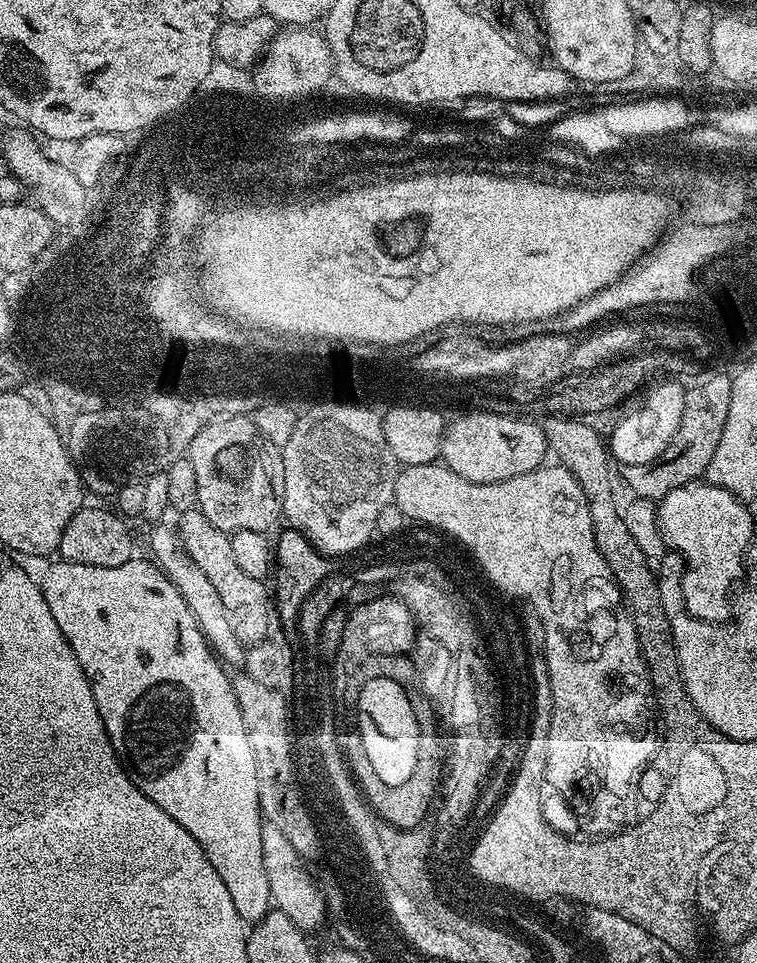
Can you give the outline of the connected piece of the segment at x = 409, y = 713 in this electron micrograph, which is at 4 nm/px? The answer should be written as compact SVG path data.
M386 677L376 680L364 688L363 696L358 696L354 713L360 731L358 744L365 748L374 774L390 786L401 786L414 774L419 752L419 726L404 686Z

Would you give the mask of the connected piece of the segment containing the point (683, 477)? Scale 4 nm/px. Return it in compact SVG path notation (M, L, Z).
M702 379L690 382L690 389L684 425L680 426L677 435L679 444L672 444L672 448L668 448L668 456L664 455L664 465L660 462L658 468L652 468L652 472L646 472L644 466L627 466L628 484L636 496L659 502L678 486L686 486L686 482L699 480L707 473L704 464L707 464L712 448L715 448L724 412L727 411L728 384L718 379Z

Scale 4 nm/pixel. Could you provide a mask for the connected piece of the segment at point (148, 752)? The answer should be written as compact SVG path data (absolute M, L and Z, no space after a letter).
M133 558L122 566L95 568L78 562L57 559L44 572L44 597L58 630L70 642L78 666L94 690L98 714L106 726L106 734L114 746L134 786L146 794L182 830L190 830L202 846L210 866L218 870L218 878L234 902L234 910L245 922L255 922L273 907L270 882L266 882L266 866L262 863L262 819L256 800L256 772L252 768L253 749L248 748L236 700L228 692L224 680L225 665L202 634L190 606L155 563Z

